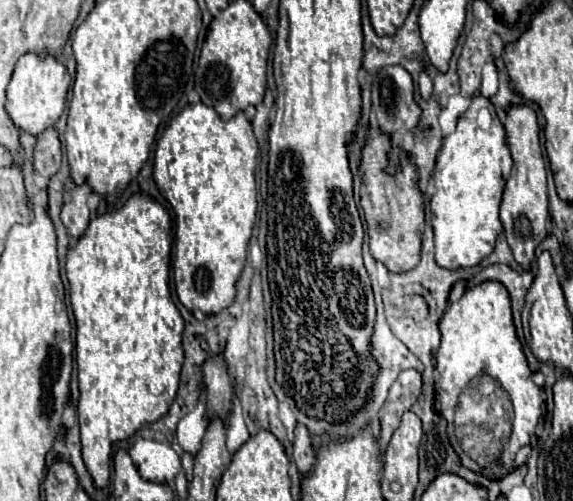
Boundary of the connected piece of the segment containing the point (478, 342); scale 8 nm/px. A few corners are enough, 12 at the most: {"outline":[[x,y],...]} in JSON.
{"outline":[[483,281],[439,321],[439,413],[449,439],[459,393],[491,375],[513,401],[513,471],[543,401],[515,335],[509,291]]}

